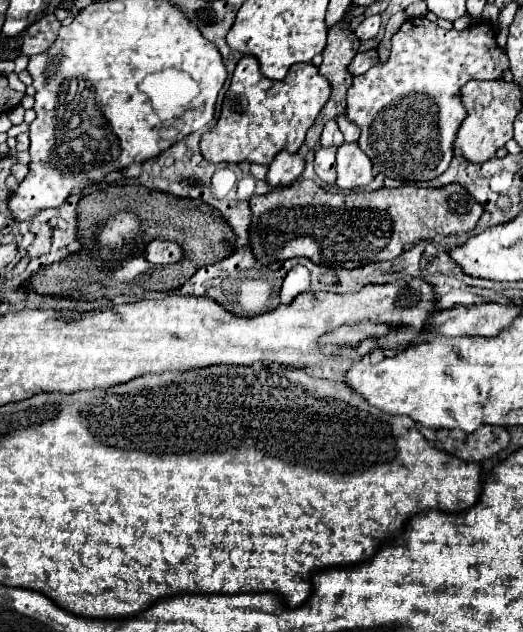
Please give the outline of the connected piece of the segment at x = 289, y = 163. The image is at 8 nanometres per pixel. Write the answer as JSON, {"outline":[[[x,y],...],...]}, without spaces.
{"outline":[[[278,153],[276,159],[272,161],[270,169],[268,169],[268,175],[266,175],[266,181],[272,185],[272,187],[284,187],[284,185],[290,185],[292,181],[296,181],[302,171],[304,171],[304,157],[300,153]]]}

